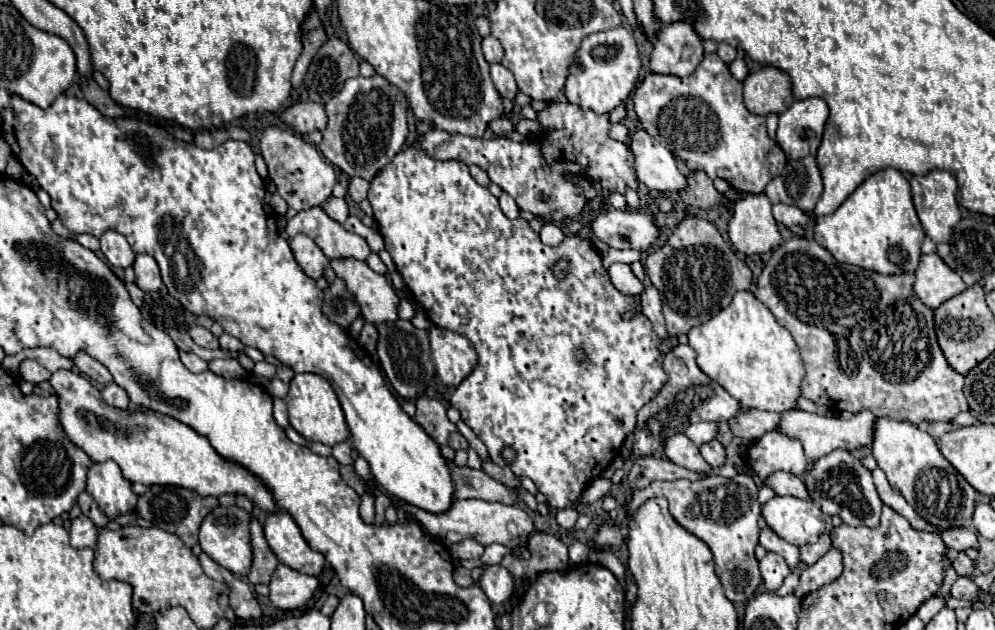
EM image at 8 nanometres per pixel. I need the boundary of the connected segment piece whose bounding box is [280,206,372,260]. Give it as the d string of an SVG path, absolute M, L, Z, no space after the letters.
M320 206L298 212L294 218L288 220L282 238L290 240L296 234L310 236L318 248L334 260L334 256L354 256L356 260L366 260L370 256L370 246L358 234L348 232L338 222L328 218Z

